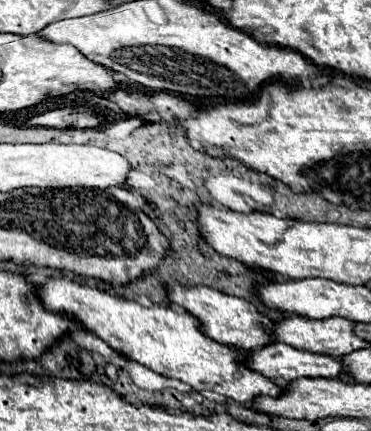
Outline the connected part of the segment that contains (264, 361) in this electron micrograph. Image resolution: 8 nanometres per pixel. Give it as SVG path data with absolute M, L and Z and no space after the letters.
M280 342L264 346L262 350L256 350L256 352L248 352L246 362L252 370L260 372L262 376L266 376L270 380L282 380L282 382L284 380L292 382L292 380L298 380L298 378L336 378L338 374L346 374L344 364L338 358L332 358L332 356L326 356L326 354L314 354L314 352L308 352L308 350L298 350L298 348L280 344Z

